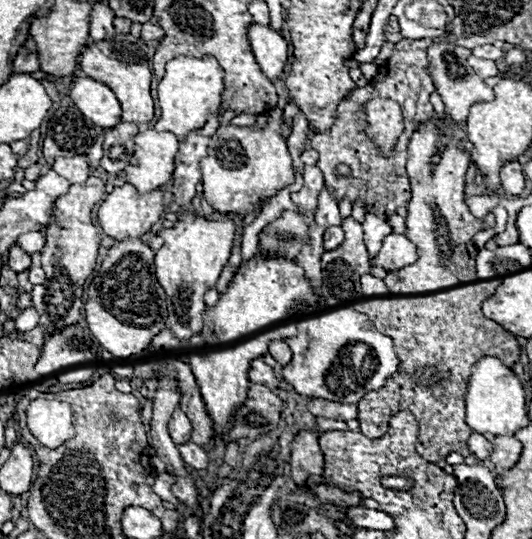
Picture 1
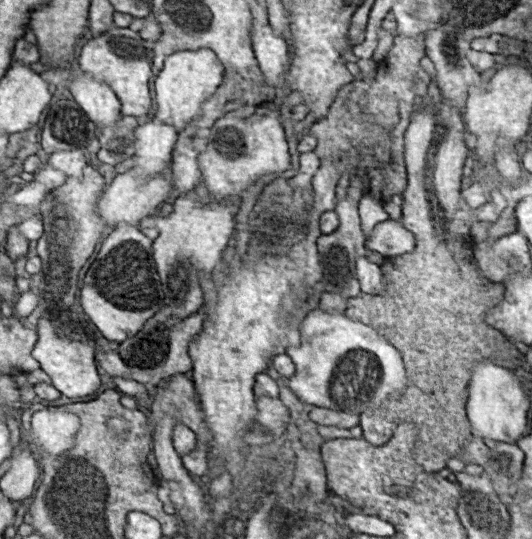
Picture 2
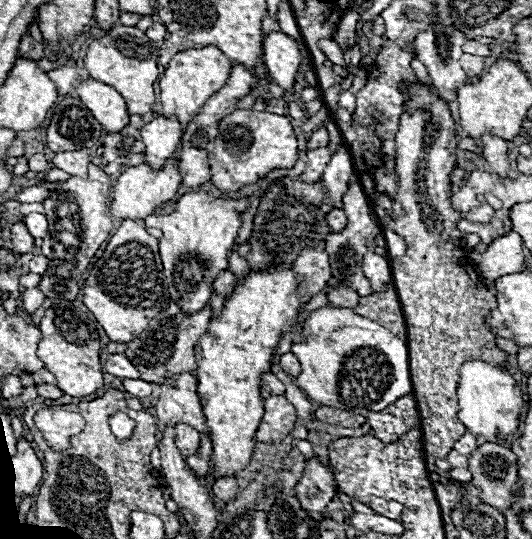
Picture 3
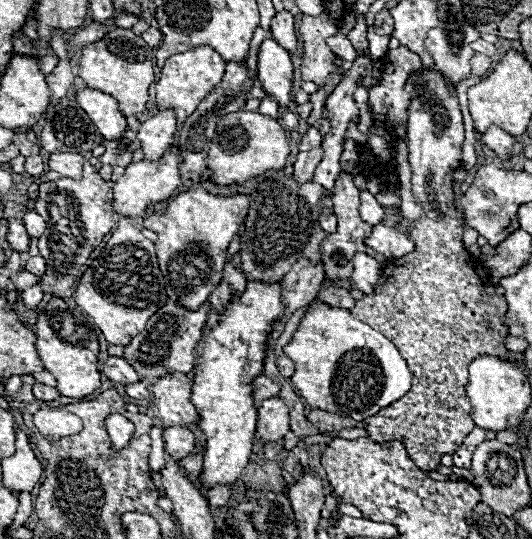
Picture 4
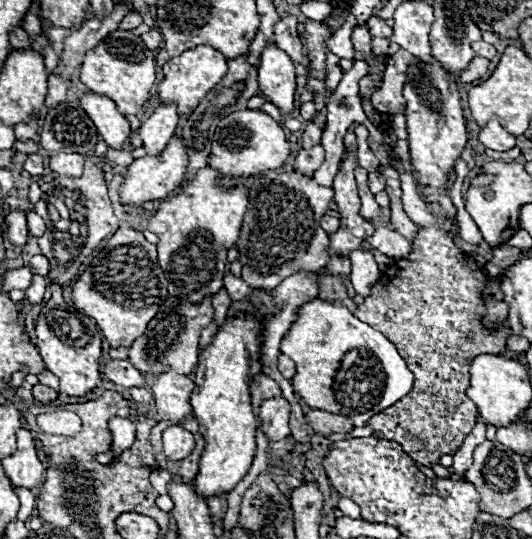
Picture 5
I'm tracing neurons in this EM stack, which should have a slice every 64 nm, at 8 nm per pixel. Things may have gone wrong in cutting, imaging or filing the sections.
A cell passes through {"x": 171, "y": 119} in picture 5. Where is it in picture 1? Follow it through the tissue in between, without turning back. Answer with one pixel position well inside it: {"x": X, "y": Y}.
{"x": 153, "y": 167}

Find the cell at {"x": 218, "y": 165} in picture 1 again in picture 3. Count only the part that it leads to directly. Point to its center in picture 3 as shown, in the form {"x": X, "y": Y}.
{"x": 250, "y": 144}

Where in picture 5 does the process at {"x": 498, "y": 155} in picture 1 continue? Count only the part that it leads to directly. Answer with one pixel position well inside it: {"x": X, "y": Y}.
{"x": 513, "y": 94}

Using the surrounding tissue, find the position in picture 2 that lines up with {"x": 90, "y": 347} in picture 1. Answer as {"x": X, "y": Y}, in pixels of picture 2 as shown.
{"x": 86, "y": 331}

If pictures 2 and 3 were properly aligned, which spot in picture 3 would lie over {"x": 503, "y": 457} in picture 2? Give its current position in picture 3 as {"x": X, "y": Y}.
{"x": 496, "y": 459}

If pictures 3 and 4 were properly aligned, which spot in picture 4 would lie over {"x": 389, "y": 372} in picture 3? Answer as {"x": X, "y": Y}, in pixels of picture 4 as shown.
{"x": 380, "y": 375}

